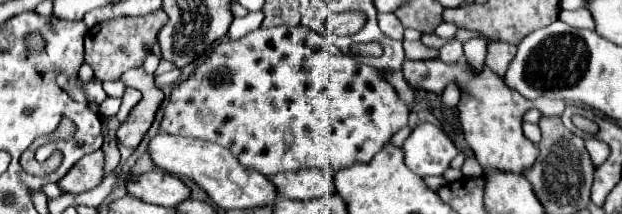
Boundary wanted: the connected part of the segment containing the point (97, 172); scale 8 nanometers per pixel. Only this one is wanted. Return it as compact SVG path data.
M95 151L85 155L63 179L61 179L61 187L67 193L83 193L83 191L91 191L95 189L101 179L103 179L103 151Z

